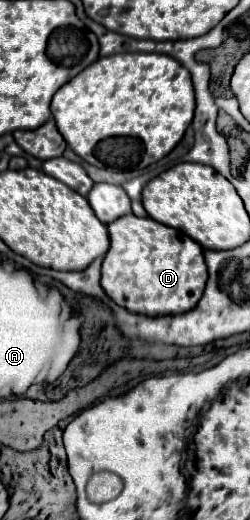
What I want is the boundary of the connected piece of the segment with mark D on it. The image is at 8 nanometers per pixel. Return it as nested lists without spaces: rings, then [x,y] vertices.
[[[135,214],[121,216],[115,222],[111,222],[107,228],[111,238],[111,248],[101,264],[101,286],[109,298],[113,298],[119,306],[131,312],[145,316],[181,314],[197,306],[207,282],[207,266],[203,260],[203,248],[195,240],[191,240],[181,230],[169,228],[149,216],[139,218]]]

